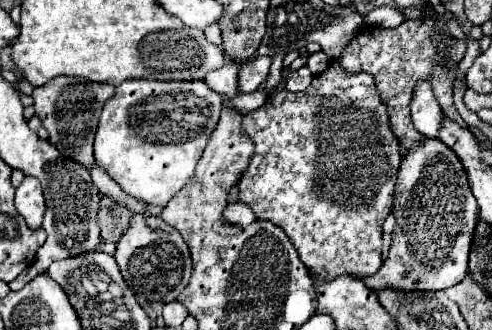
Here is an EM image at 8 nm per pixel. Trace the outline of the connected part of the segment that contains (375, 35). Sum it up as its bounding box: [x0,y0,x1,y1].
[337,16,467,156]

